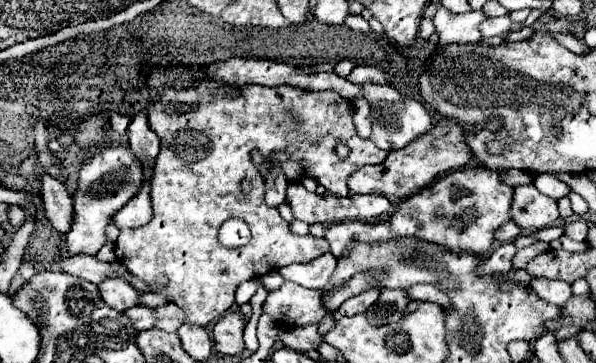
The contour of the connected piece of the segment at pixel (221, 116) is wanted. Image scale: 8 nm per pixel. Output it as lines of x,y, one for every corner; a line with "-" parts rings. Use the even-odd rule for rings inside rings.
182,66
182,76
154,76
154,74
146,76
148,88
158,96
158,100
148,108
148,112
162,112
162,120
158,116
158,122
154,124
158,126
158,134
162,138
162,150
158,154
154,174
150,180
150,202
152,202
154,216
142,228
120,232
116,242
116,258
134,276
138,276
148,286
152,286
158,294
164,294
172,302
176,302
186,312
186,322
206,326
232,308
234,292
244,280
262,278
262,274
284,268
292,262
310,262
328,252
328,244
324,238
314,238
310,234
306,236
292,234
288,230
288,222
282,220
278,210
268,208
264,204
264,180
256,170
256,166
250,162
252,150
258,150
272,166
282,168
288,182
300,182
310,176
318,184
322,184
326,192
334,196
348,196
348,188
346,188
348,176
364,164
380,164
388,156
388,152
376,148
372,140
362,140
356,134
352,112
350,112
352,104
334,90
326,90
324,94
320,94
320,92
306,92
284,85
278,88
266,88
258,84
246,84
246,86
228,84
228,90
240,90
240,96
220,98
218,90
226,88
226,84
216,84
210,78
204,78
200,84
192,84
196,76
200,76
200,72
194,66
-
182,104
192,106
192,110
182,114
170,112
170,106
182,106
-
336,138
344,140
350,148
350,156
346,158
346,162
336,160
334,156
-
276,152
284,152
288,158
276,160
274,158
-
244,178
252,182
250,194
240,192
240,182
-
230,218
240,218
250,226
252,230
250,244
240,248
226,248
220,244
218,230
-
158,276
166,276
168,286
156,286

